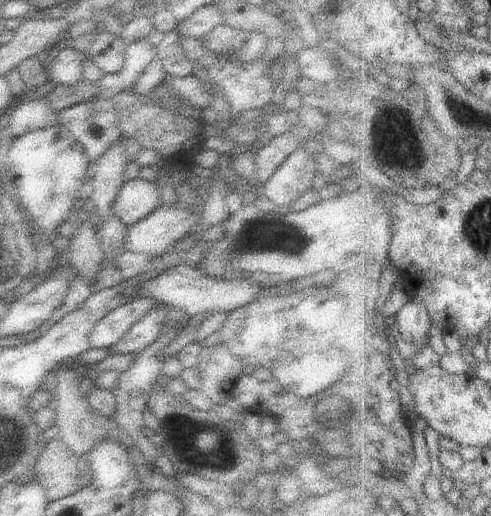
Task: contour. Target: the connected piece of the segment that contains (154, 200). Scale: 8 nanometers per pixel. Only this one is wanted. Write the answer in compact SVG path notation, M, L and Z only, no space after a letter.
M135 177L122 185L112 203L112 213L128 228L150 215L160 204L161 198L154 183Z

